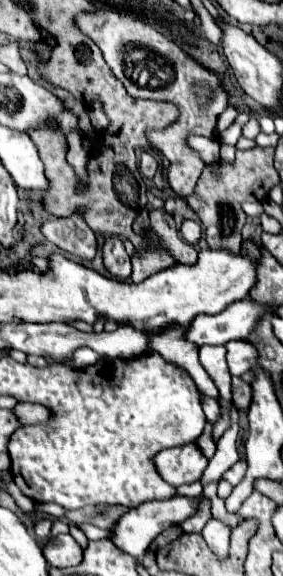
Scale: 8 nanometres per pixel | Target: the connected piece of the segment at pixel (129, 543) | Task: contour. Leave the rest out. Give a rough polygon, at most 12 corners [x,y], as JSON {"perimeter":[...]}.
{"perimeter":[[173,496],[127,510],[111,528],[117,550],[143,560],[155,536],[195,512]]}

